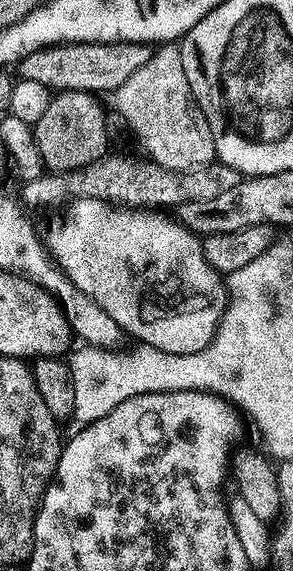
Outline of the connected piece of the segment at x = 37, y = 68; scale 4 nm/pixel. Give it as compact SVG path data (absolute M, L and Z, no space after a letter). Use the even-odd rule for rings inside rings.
M61 42L32 52L17 63L16 70L22 78L36 80L36 84L44 84L50 92L83 90L98 96L101 90L118 90L120 84L148 64L151 53L145 42Z

